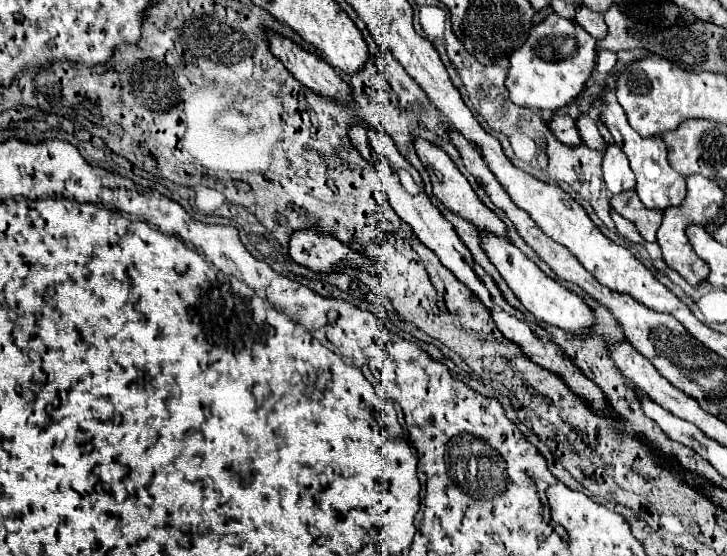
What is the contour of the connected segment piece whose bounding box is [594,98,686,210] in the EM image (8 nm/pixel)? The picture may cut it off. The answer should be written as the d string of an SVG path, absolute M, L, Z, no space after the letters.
M600 98L594 104L600 108L602 120L608 126L610 134L614 136L614 142L624 150L624 154L630 160L630 168L636 176L636 192L638 192L642 204L646 208L660 208L660 210L666 210L668 206L680 206L680 202L686 196L686 178L680 178L680 174L676 174L668 166L664 140L660 136L642 138L638 132L634 132L632 126L628 124L626 112L622 110L622 106L618 102L606 102L606 100Z

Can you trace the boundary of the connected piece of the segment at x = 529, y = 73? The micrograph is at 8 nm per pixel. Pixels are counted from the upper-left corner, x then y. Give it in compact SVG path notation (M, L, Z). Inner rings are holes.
M550 14L530 28L526 44L510 58L506 78L510 100L518 106L556 112L584 90L588 78L596 70L596 58L598 52L594 36L574 20Z

